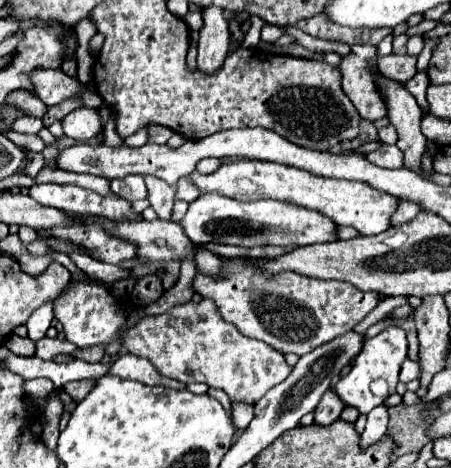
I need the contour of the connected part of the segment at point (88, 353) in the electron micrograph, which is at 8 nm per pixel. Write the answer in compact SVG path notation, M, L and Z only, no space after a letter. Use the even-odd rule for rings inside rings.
M98 345L89 348L78 348L74 353L71 354L75 359L82 359L89 363L100 362L104 356L105 346Z

